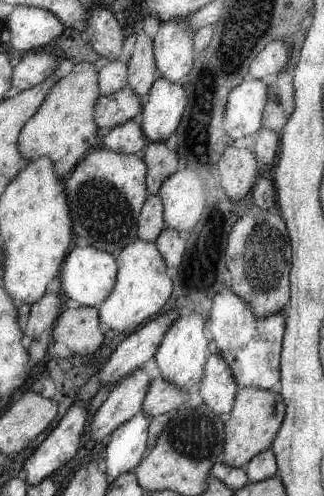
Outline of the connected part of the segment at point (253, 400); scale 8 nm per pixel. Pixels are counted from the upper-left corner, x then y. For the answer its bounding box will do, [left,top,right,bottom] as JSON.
[225,387,287,467]

